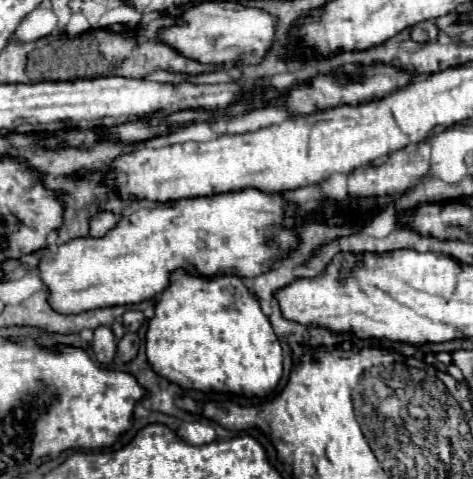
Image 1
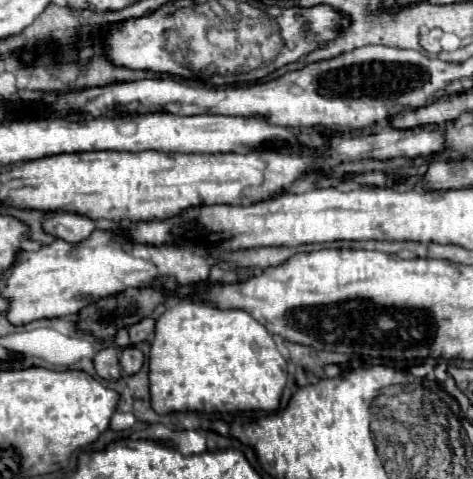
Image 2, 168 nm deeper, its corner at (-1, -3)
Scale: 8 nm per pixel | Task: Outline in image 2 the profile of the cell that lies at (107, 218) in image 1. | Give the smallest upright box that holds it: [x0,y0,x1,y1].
[42,213,94,243]

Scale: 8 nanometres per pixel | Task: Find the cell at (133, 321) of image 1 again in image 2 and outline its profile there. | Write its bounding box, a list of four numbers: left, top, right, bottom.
[130,319,156,345]

